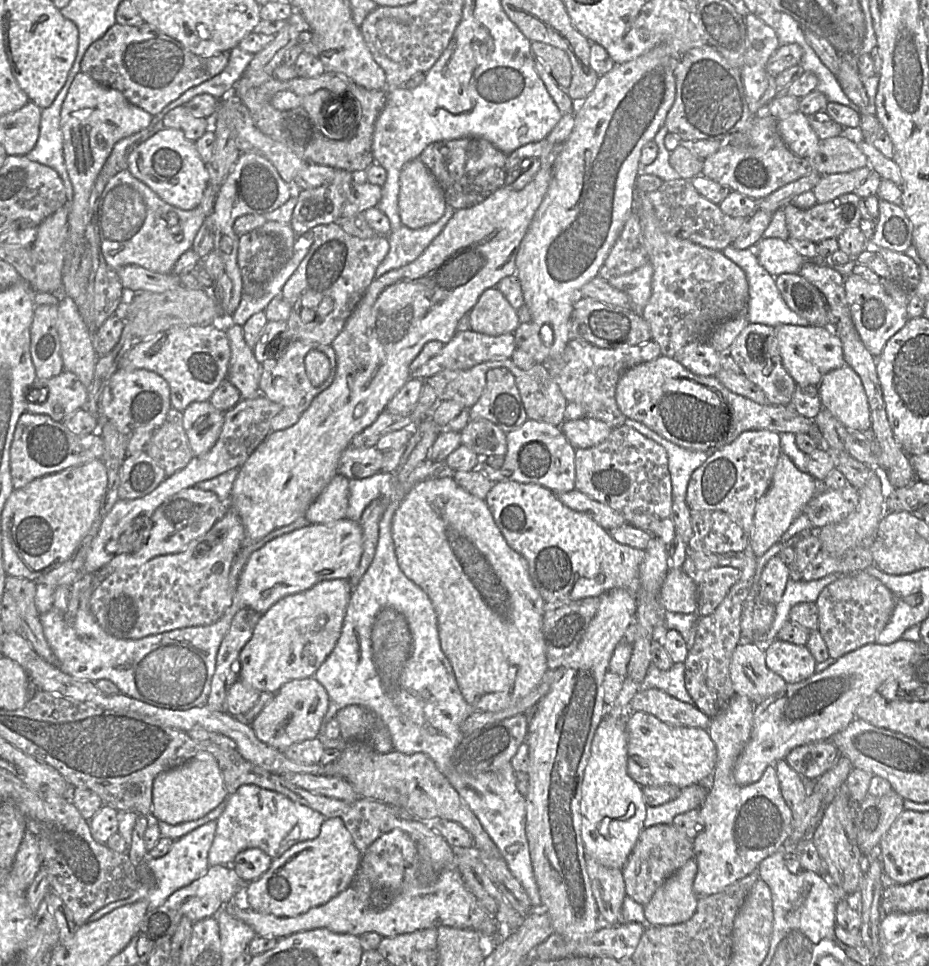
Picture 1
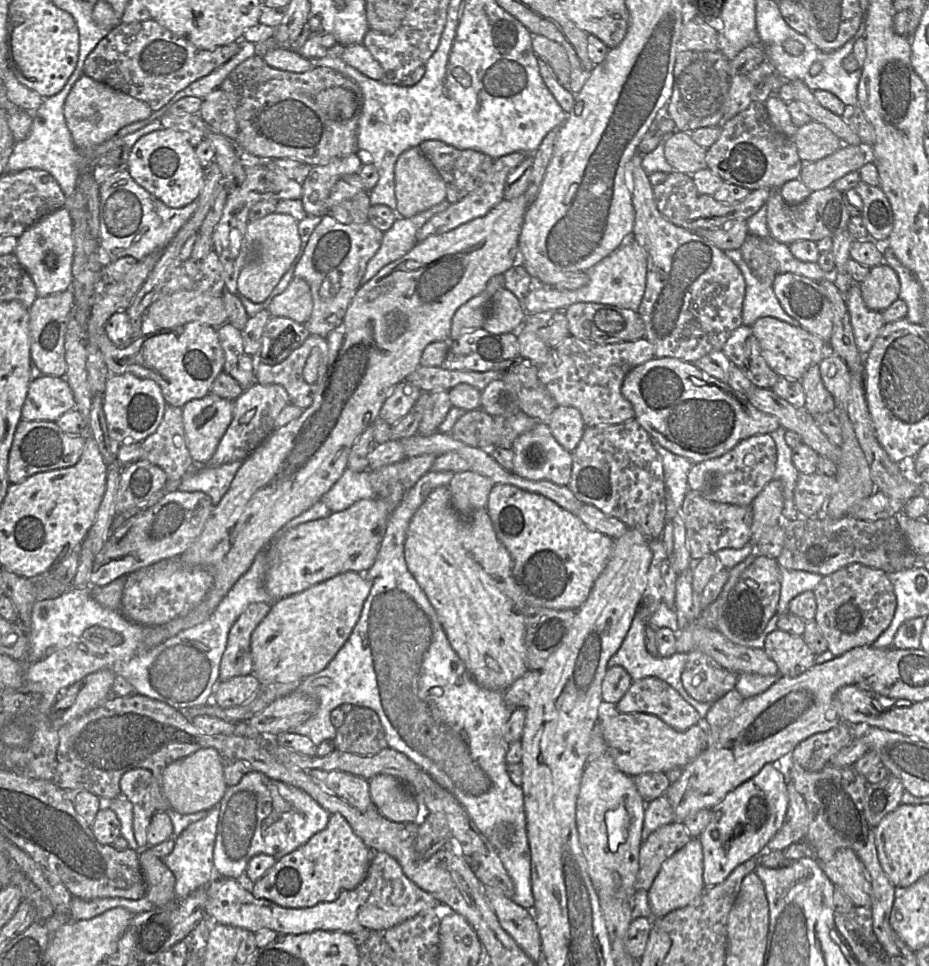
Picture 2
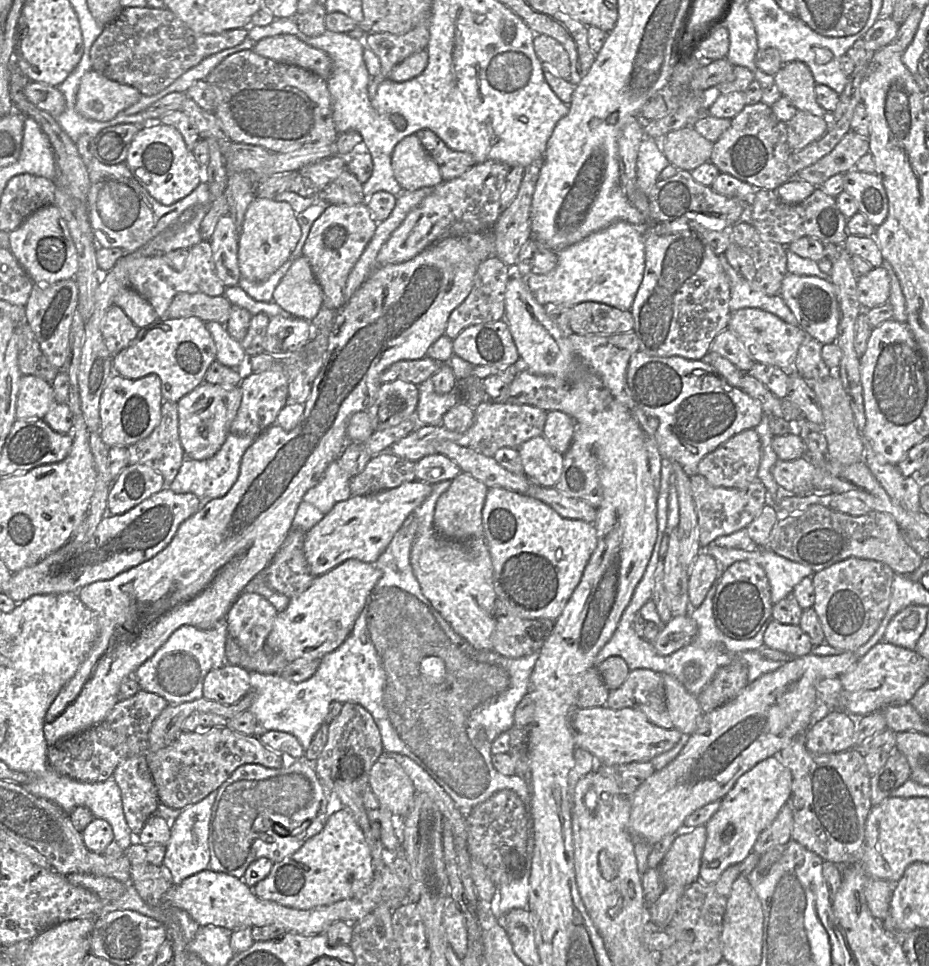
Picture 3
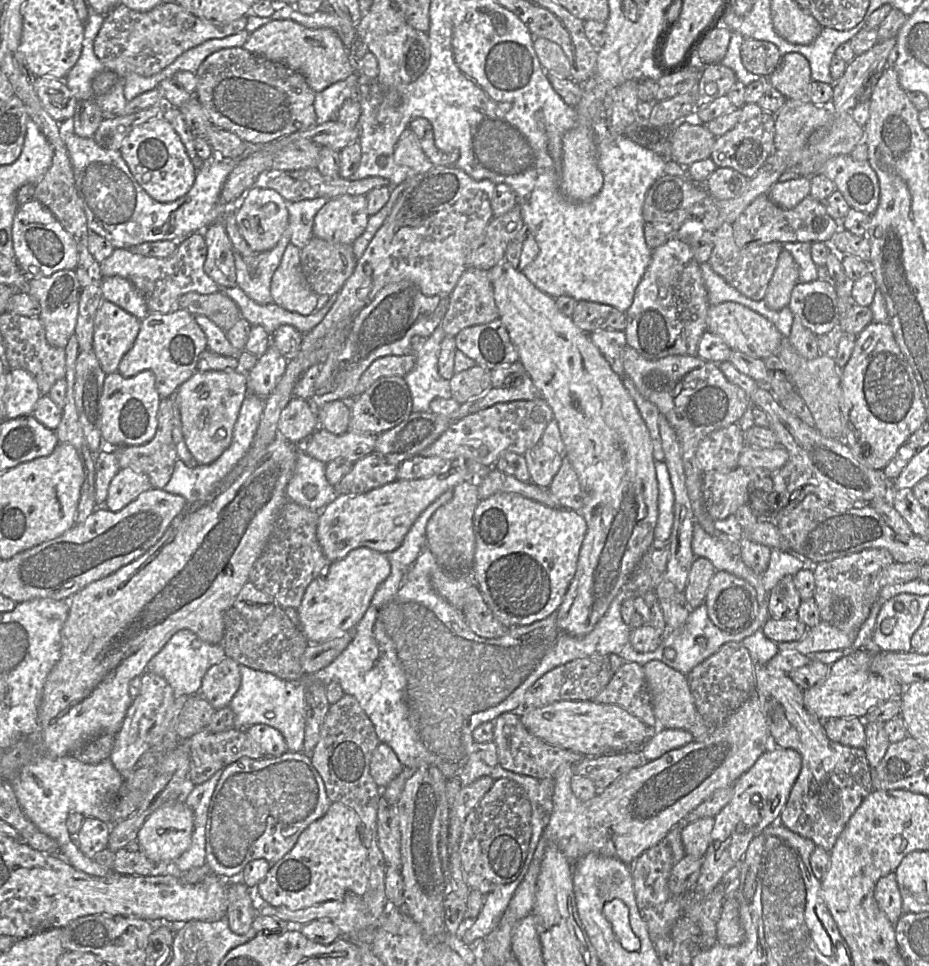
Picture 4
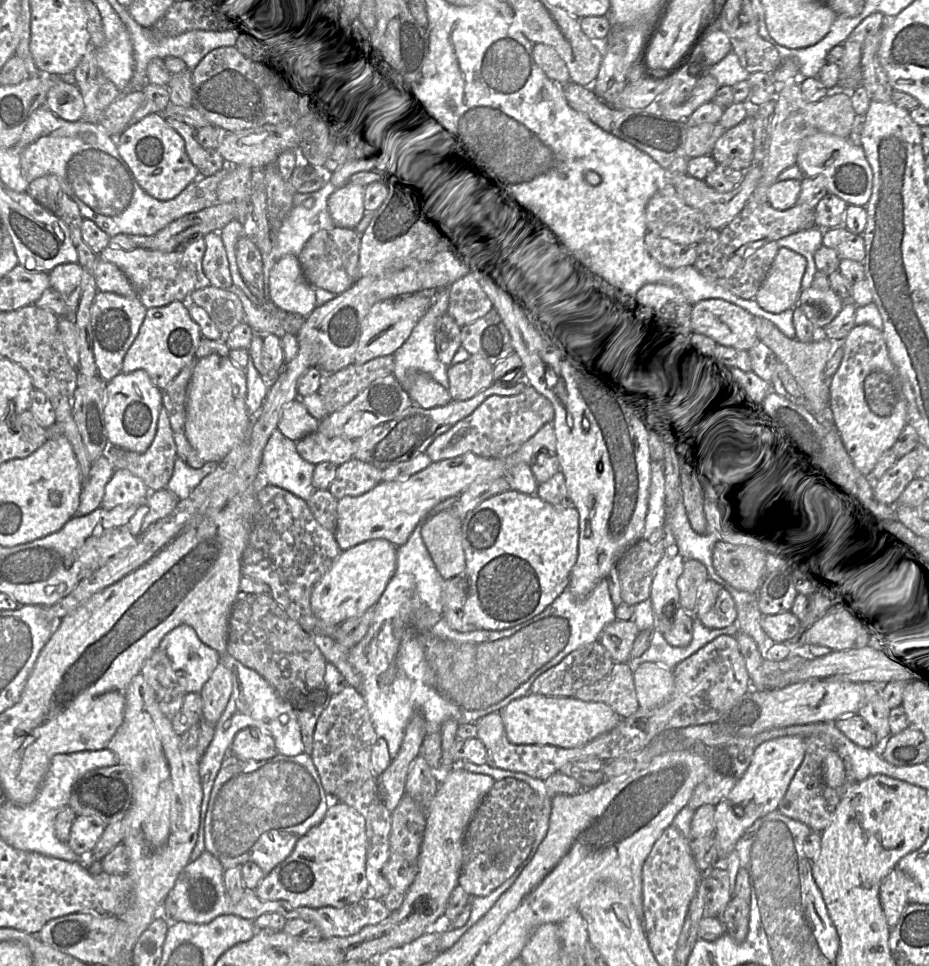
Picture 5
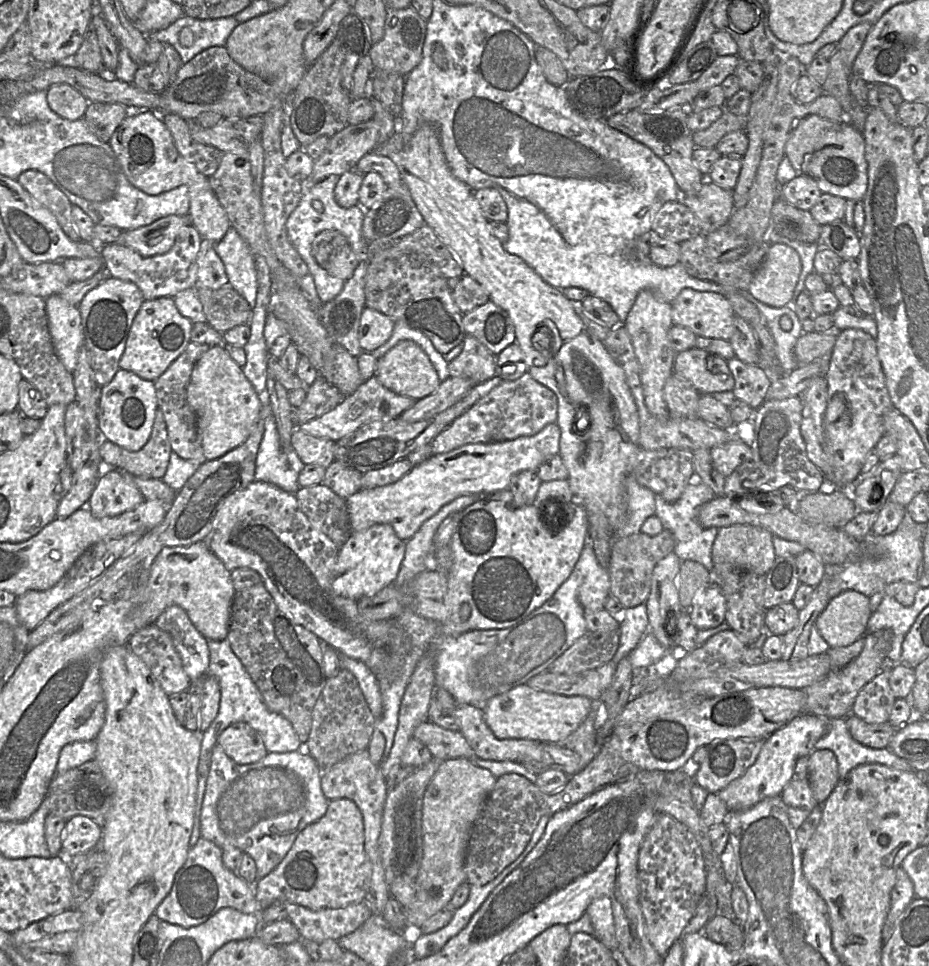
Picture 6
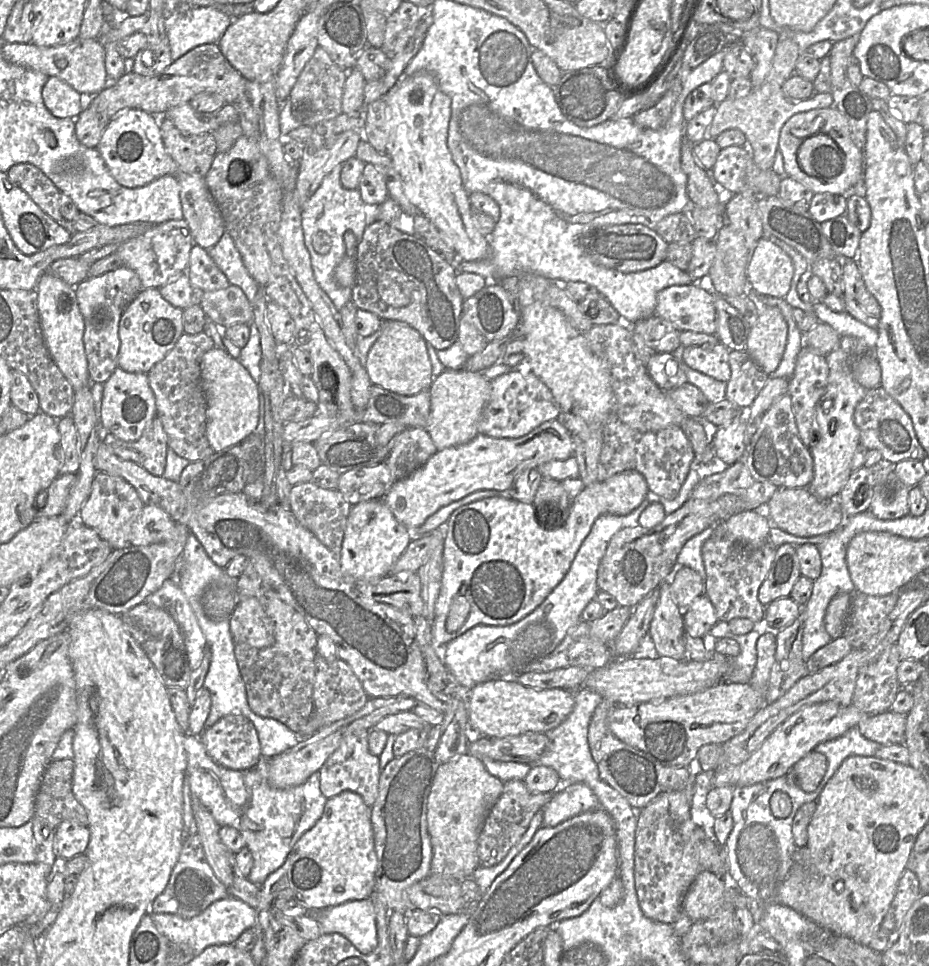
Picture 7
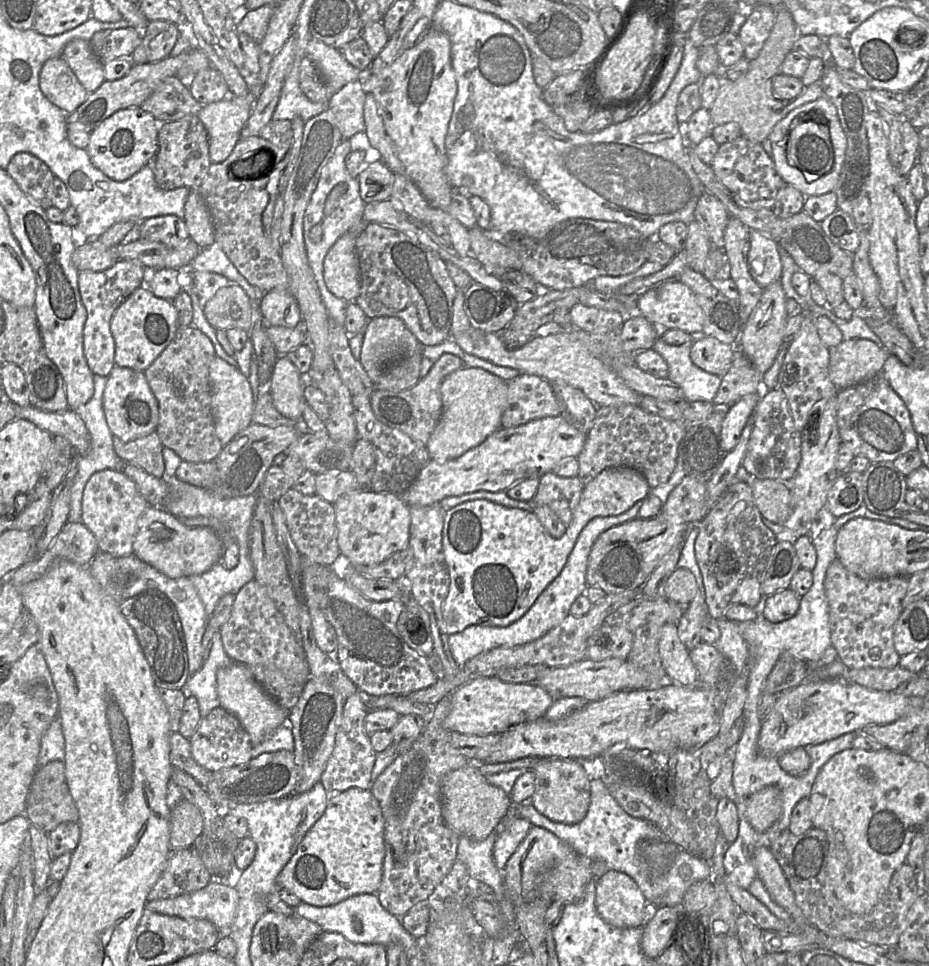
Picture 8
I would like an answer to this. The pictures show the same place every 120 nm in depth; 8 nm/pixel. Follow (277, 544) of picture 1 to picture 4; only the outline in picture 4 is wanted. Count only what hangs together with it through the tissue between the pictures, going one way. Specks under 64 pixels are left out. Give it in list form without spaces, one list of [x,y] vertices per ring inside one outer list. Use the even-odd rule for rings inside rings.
[[[452,461],[448,465],[447,470],[442,470],[440,473],[435,474],[433,476],[422,478],[422,479],[415,479],[415,480],[396,480],[394,482],[385,484],[381,487],[372,489],[365,493],[360,494],[345,494],[337,496],[331,503],[329,503],[327,506],[325,506],[320,512],[319,512],[319,518],[318,518],[318,526],[317,526],[317,539],[318,542],[322,548],[322,551],[325,555],[325,557],[330,561],[330,563],[339,560],[341,558],[344,558],[349,552],[356,548],[360,547],[367,547],[373,550],[376,550],[381,553],[389,553],[398,548],[401,543],[403,542],[407,532],[409,531],[412,524],[415,522],[415,520],[418,518],[418,516],[432,503],[434,502],[441,494],[446,492],[449,489],[454,489],[454,487],[466,480],[475,480],[471,477],[465,463],[463,461]]]

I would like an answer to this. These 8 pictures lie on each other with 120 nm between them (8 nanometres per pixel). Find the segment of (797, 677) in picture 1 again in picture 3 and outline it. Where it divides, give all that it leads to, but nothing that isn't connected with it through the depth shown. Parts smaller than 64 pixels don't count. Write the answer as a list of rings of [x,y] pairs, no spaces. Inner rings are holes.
[[[775,620],[769,623],[764,632],[763,645],[787,653],[791,657],[801,657],[813,650],[810,637],[799,625],[782,624]]]

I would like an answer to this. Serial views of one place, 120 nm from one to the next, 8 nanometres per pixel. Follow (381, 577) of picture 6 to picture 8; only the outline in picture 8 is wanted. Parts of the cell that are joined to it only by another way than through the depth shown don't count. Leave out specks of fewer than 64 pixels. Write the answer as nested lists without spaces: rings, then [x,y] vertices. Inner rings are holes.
[[[369,488],[342,494],[334,503],[338,546],[352,565],[375,565],[395,552],[407,549],[411,511],[401,495],[375,492]]]

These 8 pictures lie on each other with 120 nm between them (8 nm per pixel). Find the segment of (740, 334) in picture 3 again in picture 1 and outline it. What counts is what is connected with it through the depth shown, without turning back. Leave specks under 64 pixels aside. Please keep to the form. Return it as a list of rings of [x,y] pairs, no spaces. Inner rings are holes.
[[[781,324],[775,332],[782,364],[797,385],[818,386],[828,372],[846,365],[842,343],[828,327]]]

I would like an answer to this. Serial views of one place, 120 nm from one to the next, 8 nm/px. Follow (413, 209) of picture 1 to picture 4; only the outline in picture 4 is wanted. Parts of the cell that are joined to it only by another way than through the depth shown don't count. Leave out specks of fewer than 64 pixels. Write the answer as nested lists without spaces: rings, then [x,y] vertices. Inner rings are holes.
[[[409,128],[403,131],[393,153],[398,166],[408,168],[409,176],[429,171],[434,165],[424,153],[418,138]]]

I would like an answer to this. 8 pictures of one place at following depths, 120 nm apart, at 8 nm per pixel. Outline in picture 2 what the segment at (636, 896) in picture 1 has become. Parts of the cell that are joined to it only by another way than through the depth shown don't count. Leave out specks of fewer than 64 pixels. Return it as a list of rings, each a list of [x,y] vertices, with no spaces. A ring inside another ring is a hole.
[[[676,821],[652,832],[640,847],[635,889],[648,891],[663,862],[690,840],[684,825]]]

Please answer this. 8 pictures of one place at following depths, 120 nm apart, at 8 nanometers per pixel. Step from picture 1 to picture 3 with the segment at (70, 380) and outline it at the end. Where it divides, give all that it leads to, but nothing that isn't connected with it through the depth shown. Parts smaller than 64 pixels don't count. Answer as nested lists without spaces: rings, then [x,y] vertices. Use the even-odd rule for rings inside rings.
[[[22,375],[16,403],[16,418],[43,419],[54,403],[52,384],[40,377]]]

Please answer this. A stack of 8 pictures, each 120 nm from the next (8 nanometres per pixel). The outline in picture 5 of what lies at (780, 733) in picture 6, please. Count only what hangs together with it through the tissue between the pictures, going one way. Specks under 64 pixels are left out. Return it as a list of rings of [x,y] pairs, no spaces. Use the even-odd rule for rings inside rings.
[[[799,736],[775,738],[762,743],[755,749],[744,776],[727,797],[715,806],[715,837],[719,863],[723,862],[735,849],[738,840],[757,819],[778,810],[804,755],[805,739]]]

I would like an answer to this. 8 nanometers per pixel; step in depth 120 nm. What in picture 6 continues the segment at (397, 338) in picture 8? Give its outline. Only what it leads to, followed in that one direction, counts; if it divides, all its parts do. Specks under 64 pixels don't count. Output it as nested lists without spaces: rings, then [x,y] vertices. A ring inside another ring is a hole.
[[[410,340],[398,342],[377,359],[375,377],[385,388],[415,401],[433,394],[441,383],[427,354]]]

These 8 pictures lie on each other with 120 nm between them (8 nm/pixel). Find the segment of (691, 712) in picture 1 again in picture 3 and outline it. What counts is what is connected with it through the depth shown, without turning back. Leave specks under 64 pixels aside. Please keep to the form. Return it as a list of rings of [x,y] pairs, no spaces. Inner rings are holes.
[[[648,669],[629,671],[623,684],[609,691],[606,707],[613,710],[633,708],[644,713],[652,724],[666,730],[674,729],[661,674]]]

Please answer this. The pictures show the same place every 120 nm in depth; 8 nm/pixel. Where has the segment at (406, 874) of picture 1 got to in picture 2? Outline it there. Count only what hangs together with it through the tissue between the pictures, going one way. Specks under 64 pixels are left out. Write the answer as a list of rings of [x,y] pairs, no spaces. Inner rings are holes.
[[[374,852],[363,881],[354,889],[344,891],[332,902],[321,902],[313,907],[284,908],[271,901],[255,898],[234,878],[215,878],[206,887],[207,901],[204,906],[206,918],[211,922],[241,928],[251,934],[269,929],[279,935],[300,935],[318,930],[351,934],[361,930],[384,932],[401,922],[428,910],[445,910],[437,899],[415,885],[404,873],[398,861],[385,852]]]

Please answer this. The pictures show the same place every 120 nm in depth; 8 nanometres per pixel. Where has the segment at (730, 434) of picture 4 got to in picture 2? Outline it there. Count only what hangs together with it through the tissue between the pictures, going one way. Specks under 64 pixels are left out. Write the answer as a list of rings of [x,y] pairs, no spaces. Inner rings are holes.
[[[770,434],[753,435],[719,457],[693,464],[688,472],[688,487],[710,501],[750,506],[773,479],[776,462],[777,449]]]

